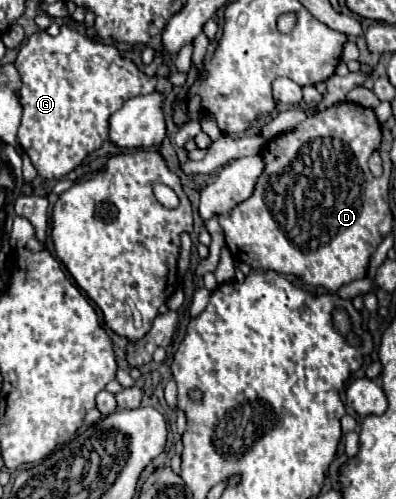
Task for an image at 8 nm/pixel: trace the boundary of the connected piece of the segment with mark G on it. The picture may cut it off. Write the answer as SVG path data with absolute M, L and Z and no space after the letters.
M62 25L60 27L60 33L56 37L50 37L46 31L40 31L40 33L34 33L30 35L30 59L26 59L26 75L20 75L20 89L18 89L18 99L20 99L20 105L22 105L22 123L18 127L18 143L20 147L26 151L26 155L32 159L32 165L36 167L38 175L44 177L44 179L62 179L64 175L68 175L72 169L76 169L84 157L92 151L98 151L102 147L102 143L108 139L108 131L110 131L110 117L112 113L116 113L126 99L132 99L136 95L144 95L144 93L152 93L156 89L156 83L158 83L158 75L146 75L144 71L138 69L138 65L132 61L132 59L126 59L122 57L122 53L112 45L112 43L102 43L100 39L96 37L88 37L84 33L78 33L76 29L72 29L70 25Z

